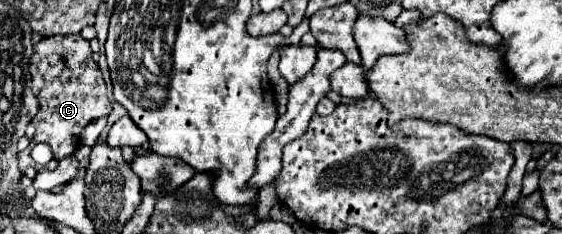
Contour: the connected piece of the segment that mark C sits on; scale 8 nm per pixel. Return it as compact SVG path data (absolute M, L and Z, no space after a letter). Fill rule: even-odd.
M51 36L43 38L35 44L35 52L31 56L31 82L35 96L41 102L41 108L37 116L33 118L35 124L35 136L31 140L31 146L23 152L19 152L19 170L23 172L27 166L33 166L37 170L55 170L61 158L71 156L79 148L79 136L83 128L101 116L109 116L111 102L107 98L107 88L101 76L101 70L93 62L89 41L81 36ZM47 142L53 152L55 160L51 160L45 166L39 166L31 158L31 150L35 144Z

